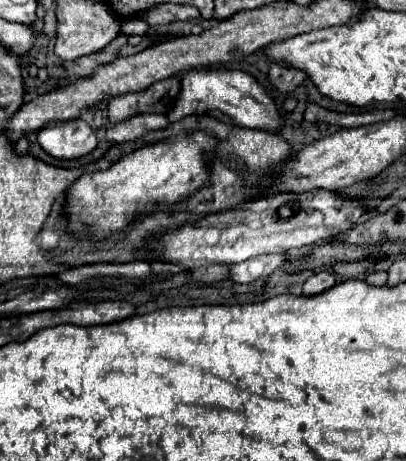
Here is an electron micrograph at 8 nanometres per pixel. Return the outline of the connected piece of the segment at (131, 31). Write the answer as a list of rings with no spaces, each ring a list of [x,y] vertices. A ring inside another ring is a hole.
[[[127,19],[127,21],[123,23],[125,35],[145,35],[147,29],[149,29],[149,27],[147,27],[145,21],[141,21],[141,19]]]

